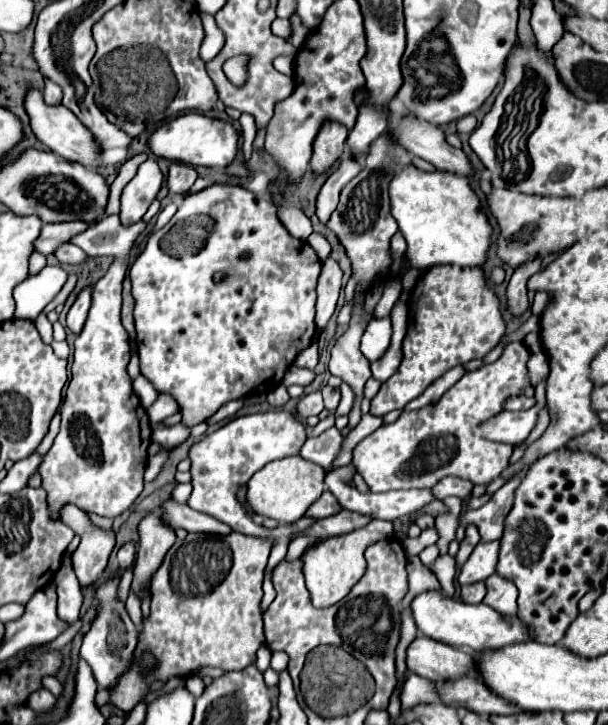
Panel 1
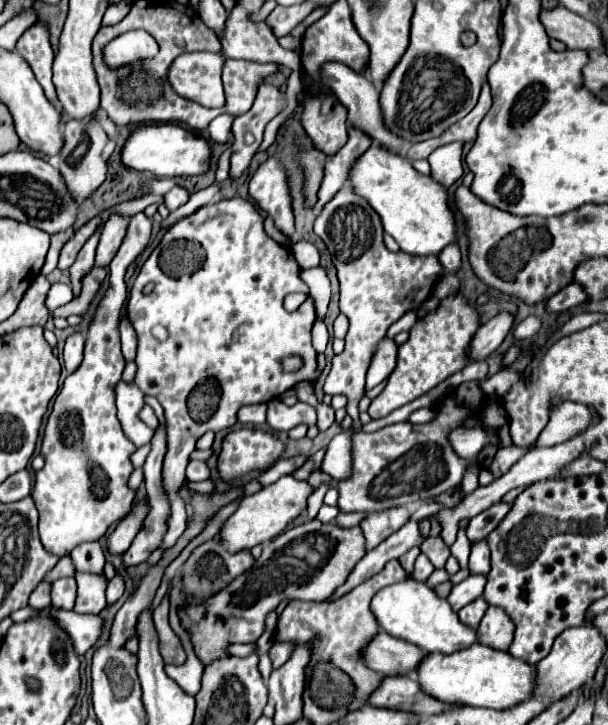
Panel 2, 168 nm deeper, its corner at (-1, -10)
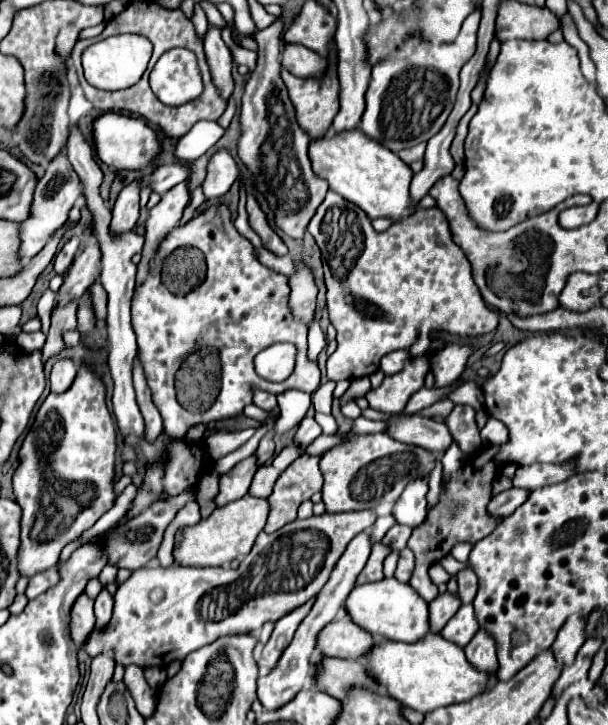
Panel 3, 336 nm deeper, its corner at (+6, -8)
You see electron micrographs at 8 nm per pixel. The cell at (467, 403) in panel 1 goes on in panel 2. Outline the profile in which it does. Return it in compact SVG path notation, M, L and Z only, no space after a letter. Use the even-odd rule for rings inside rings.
M467 381L441 401L435 411L435 419L431 419L429 423L413 425L409 421L403 421L375 433L359 431L353 439L353 477L337 485L337 507L347 513L383 511L389 507L403 507L407 503L421 503L459 487L473 461L459 457L453 451L449 443L449 433L455 427L463 427L465 421L473 417L471 403L481 405L483 399L485 393L479 381ZM419 445L425 447L425 455L423 451L417 451Z

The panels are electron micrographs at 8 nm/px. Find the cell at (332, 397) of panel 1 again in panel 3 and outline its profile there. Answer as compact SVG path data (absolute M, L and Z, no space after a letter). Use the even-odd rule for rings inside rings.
M304 417L304 419L300 421L300 427L298 427L296 435L294 435L294 441L298 443L300 449L306 449L320 433L322 433L320 425L318 425L312 417Z

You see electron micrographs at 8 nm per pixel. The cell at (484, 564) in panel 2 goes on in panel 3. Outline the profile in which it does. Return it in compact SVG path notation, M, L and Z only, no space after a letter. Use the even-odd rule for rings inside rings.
M466 567L464 571L460 571L456 575L458 579L458 597L462 601L462 605L466 603L472 603L474 601L474 595L478 591L478 581L476 581L476 573L472 573L470 567Z

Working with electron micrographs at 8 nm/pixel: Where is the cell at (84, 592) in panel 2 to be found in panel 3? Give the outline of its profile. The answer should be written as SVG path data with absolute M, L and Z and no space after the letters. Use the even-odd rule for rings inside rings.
M82 593L82 597L76 601L76 607L72 607L72 621L70 621L70 635L72 641L78 647L84 647L88 635L94 631L94 601Z

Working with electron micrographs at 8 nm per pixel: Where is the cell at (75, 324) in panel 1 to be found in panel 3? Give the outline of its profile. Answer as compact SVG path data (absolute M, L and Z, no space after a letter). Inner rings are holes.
M60 359L54 363L52 375L50 375L50 389L52 393L64 393L68 389L68 385L72 385L74 377L76 377L78 367L74 365L74 361L70 359Z

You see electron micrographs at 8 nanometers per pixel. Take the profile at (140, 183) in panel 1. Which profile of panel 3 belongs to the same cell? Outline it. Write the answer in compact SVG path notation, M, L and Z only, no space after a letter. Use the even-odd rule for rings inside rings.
M90 245L78 255L68 269L62 287L56 293L54 305L66 305L74 299L80 299L86 289L94 283L94 279L100 277L100 247Z

